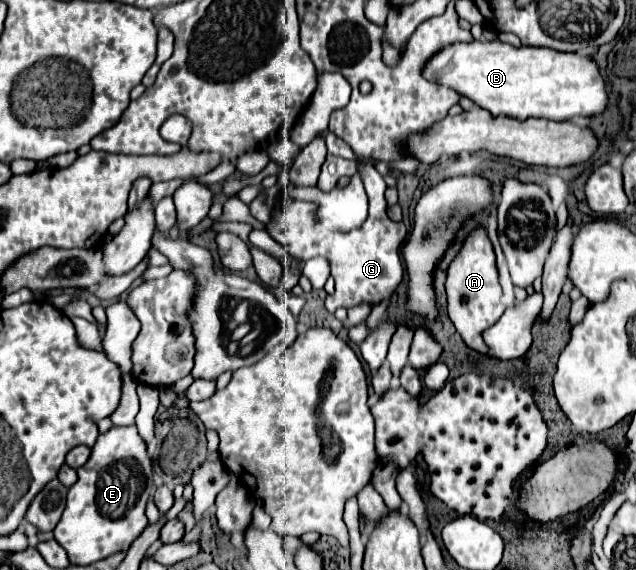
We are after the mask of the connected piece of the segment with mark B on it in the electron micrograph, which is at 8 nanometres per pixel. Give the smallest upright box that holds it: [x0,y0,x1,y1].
[425,40,609,120]

